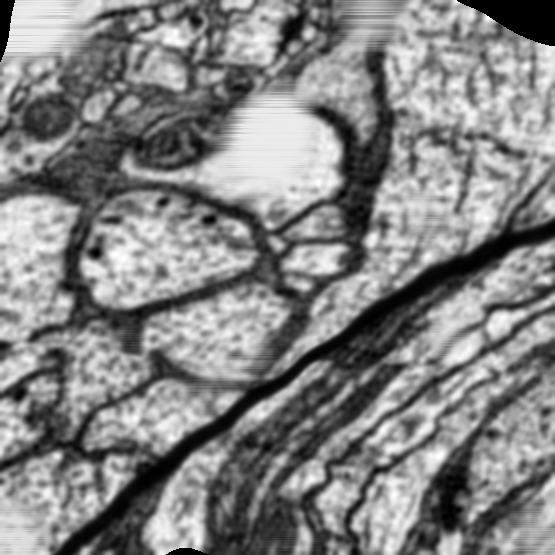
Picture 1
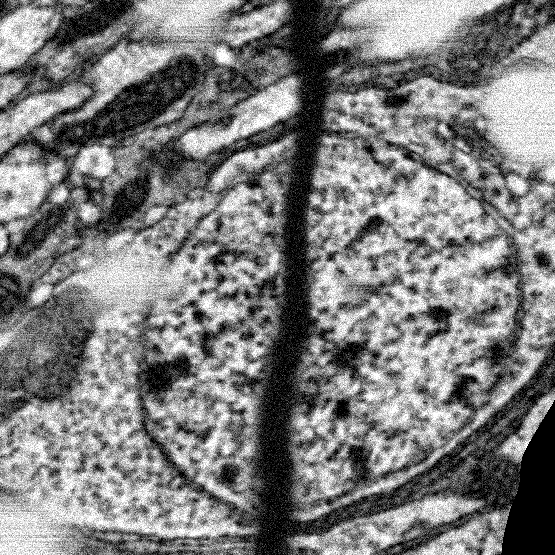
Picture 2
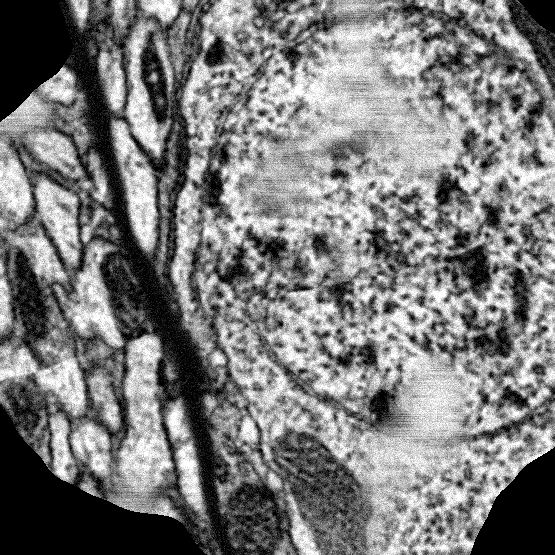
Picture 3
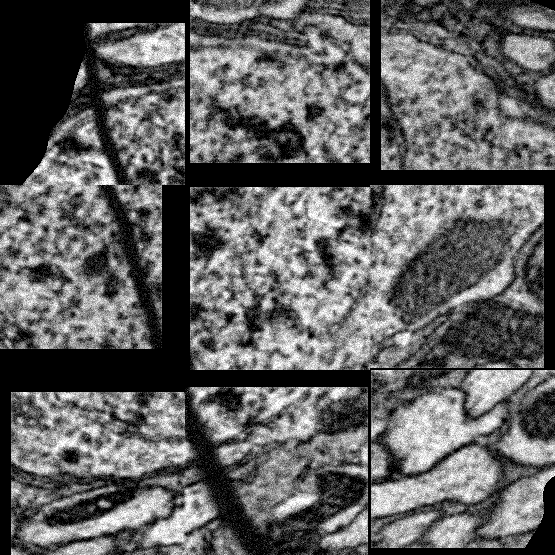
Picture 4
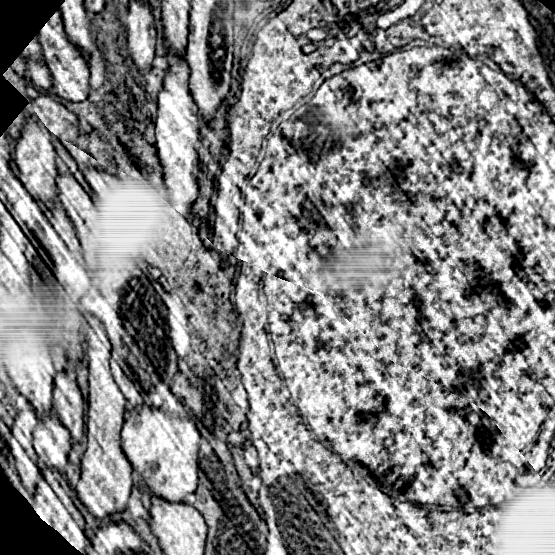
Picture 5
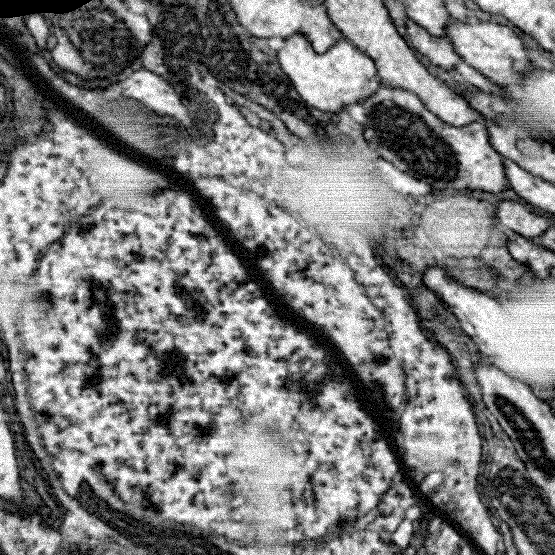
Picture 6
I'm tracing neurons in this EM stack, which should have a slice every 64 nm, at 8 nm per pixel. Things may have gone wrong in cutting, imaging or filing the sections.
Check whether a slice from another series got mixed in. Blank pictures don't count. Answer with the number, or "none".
1

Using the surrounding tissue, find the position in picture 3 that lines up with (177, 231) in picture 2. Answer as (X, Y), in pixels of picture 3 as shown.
(248, 343)

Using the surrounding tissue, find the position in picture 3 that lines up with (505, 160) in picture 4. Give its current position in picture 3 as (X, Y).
(404, 538)

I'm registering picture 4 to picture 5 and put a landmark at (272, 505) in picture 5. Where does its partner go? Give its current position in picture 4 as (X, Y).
(421, 315)

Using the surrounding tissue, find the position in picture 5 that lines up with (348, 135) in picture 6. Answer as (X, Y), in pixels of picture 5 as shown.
(185, 378)

